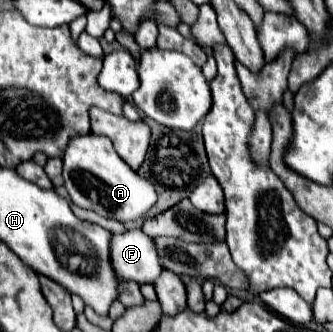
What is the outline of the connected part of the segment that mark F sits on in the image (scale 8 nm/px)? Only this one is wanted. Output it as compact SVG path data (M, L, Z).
M140 229L112 235L110 265L118 279L136 283L154 283L158 273L162 273L162 265L154 253L154 243Z

